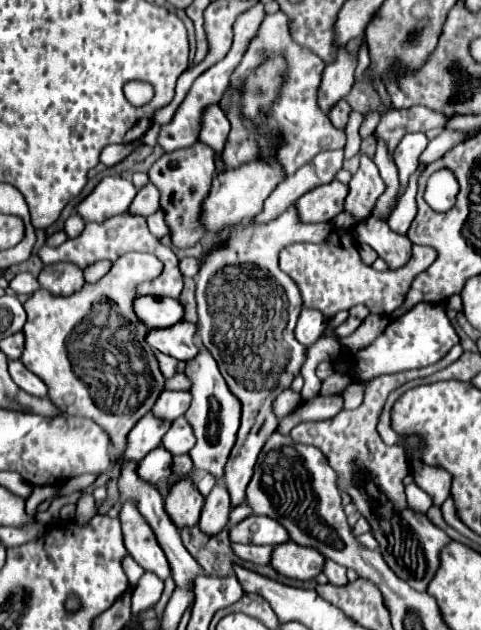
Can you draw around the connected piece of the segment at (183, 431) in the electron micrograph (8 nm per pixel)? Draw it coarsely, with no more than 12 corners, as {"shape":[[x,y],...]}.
{"shape":[[185,417],[171,423],[161,441],[171,455],[187,453],[195,435]]}

